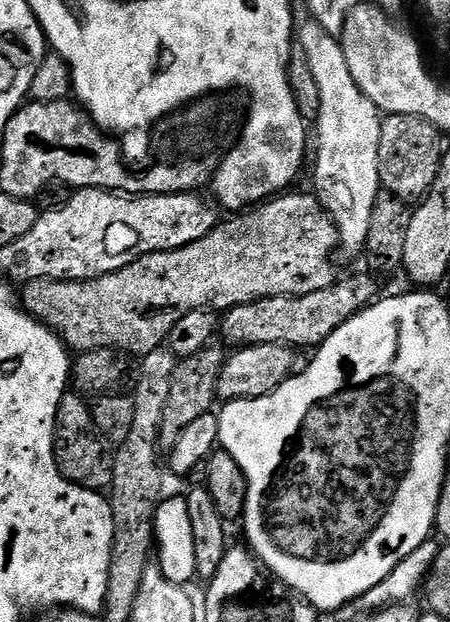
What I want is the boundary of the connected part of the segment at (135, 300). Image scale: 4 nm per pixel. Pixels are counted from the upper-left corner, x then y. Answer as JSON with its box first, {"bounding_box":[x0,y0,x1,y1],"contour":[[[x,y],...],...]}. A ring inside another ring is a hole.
{"bounding_box":[21,190,339,358],"contour":[[[296,190],[288,191],[286,194],[280,194],[258,206],[252,207],[250,210],[244,210],[238,214],[232,215],[231,220],[227,220],[224,222],[216,223],[215,229],[211,231],[209,234],[205,234],[205,238],[197,238],[197,242],[193,242],[189,246],[181,246],[177,250],[165,250],[164,252],[150,252],[149,254],[145,254],[141,258],[137,258],[132,264],[129,266],[125,266],[121,270],[117,270],[116,272],[110,272],[109,274],[105,274],[104,276],[98,276],[97,278],[93,278],[92,280],[29,280],[26,281],[22,285],[21,288],[21,307],[24,312],[27,312],[31,315],[32,318],[38,320],[39,323],[43,324],[47,328],[51,329],[52,332],[55,333],[56,336],[59,337],[60,340],[63,341],[64,344],[67,345],[68,349],[72,353],[78,354],[81,352],[96,352],[98,348],[116,348],[119,352],[126,352],[135,358],[142,358],[144,356],[149,355],[151,351],[155,351],[158,348],[164,347],[167,343],[167,335],[169,334],[169,330],[173,330],[173,326],[177,326],[177,322],[181,322],[181,318],[185,318],[185,314],[189,314],[193,310],[201,310],[202,308],[208,310],[226,310],[229,308],[236,308],[237,306],[241,306],[242,304],[248,304],[249,302],[253,302],[254,300],[264,300],[265,298],[269,298],[270,296],[304,296],[305,294],[313,294],[317,290],[325,290],[326,288],[332,287],[336,283],[337,275],[335,276],[335,248],[337,252],[337,245],[339,244],[339,235],[337,234],[337,230],[335,229],[335,224],[331,220],[331,216],[319,205],[319,201],[315,199],[314,195],[308,194],[307,196],[303,192],[295,192]]]}

